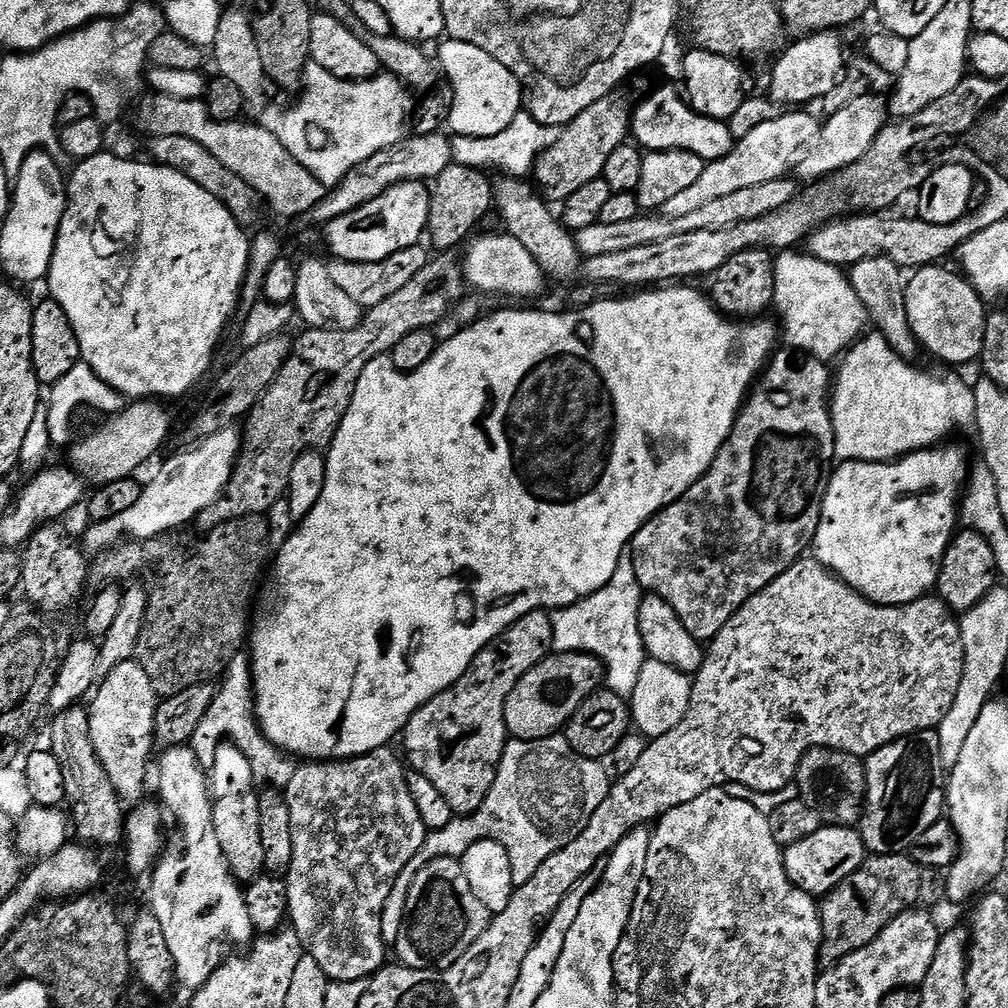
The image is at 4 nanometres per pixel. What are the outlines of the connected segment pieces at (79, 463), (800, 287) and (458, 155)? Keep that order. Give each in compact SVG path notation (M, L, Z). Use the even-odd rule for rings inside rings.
M155 399L129 403L108 420L105 428L98 429L73 450L71 467L92 486L135 477L136 471L167 442L172 432L172 420L163 407L167 408Z
M784 250L776 256L774 312L780 315L778 324L782 329L782 340L788 343L785 345L789 349L832 362L836 355L839 357L847 353L865 335L864 327L870 324L868 312L858 294L854 294L851 279L841 269L813 256L798 253L796 250Z
M526 110L515 115L514 121L502 133L492 135L490 138L474 138L473 136L451 137L451 156L453 163L470 166L481 170L492 170L498 166L507 175L517 178L527 177L535 166L536 159L541 153L547 151L559 138L560 128L546 127L538 123Z

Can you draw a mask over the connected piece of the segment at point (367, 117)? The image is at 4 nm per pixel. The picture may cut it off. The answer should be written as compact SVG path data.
M315 66L307 69L306 76L312 79L312 85L303 89L304 97L285 112L268 107L262 113L262 123L318 182L335 186L366 158L374 158L383 148L405 139L409 93L396 77L382 72L369 80L339 80Z

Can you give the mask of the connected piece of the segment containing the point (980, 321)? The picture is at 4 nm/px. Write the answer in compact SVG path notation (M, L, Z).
M929 266L911 273L904 289L906 298L906 314L912 327L912 333L916 335L921 345L928 347L932 356L945 360L948 364L968 364L979 361L983 344L983 331L986 330L988 316L986 315L985 301L980 299L975 288L959 271L951 272L948 266Z

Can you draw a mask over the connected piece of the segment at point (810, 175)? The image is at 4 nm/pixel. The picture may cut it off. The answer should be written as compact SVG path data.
M869 94L850 102L850 106L838 110L838 114L827 117L823 121L814 143L797 163L794 169L795 175L801 181L804 179L816 182L821 178L831 177L842 169L850 167L854 162L858 162L862 158L862 154L866 154L866 150L870 150L874 146L878 134L886 126L887 120L884 119L889 119L889 116L890 112L886 107L885 97L883 100L880 96Z

